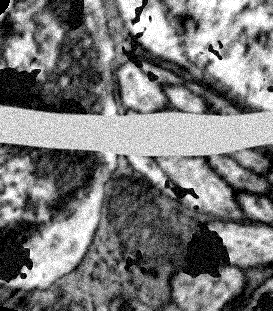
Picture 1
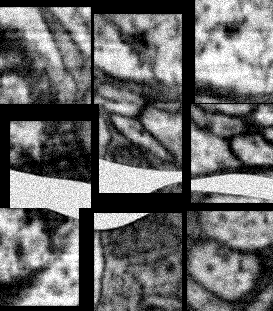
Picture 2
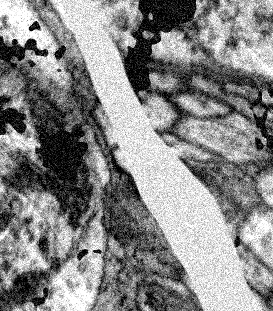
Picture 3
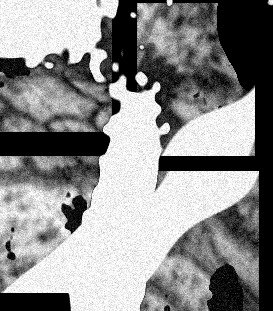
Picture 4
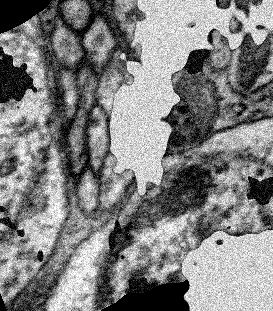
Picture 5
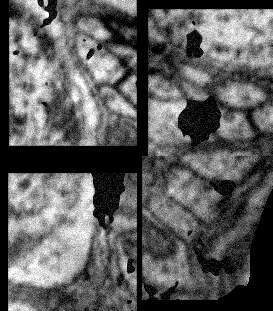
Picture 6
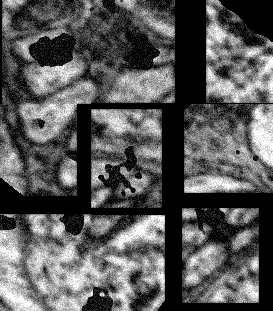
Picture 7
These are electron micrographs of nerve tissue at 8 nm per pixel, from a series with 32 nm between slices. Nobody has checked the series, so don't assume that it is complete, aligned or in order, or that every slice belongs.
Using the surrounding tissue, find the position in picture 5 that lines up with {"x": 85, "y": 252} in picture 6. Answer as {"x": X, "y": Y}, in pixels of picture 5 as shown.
{"x": 267, "y": 124}

